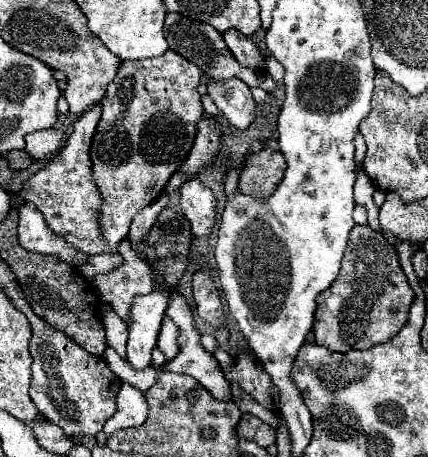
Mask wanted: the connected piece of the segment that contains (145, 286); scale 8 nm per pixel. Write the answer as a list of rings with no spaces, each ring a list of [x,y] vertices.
[[[129,240],[119,244],[119,254],[123,256],[123,264],[107,274],[99,274],[93,279],[97,288],[97,296],[101,302],[111,304],[121,320],[131,322],[131,304],[139,294],[149,294],[155,288],[153,272],[145,270],[145,262],[133,252]]]

